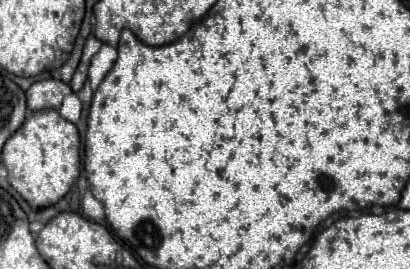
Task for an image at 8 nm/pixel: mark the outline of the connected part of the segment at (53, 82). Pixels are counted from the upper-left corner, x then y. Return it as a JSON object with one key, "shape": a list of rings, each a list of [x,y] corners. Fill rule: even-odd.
{"shape":[[[42,79],[36,81],[28,91],[28,107],[32,111],[44,111],[44,109],[60,109],[62,99],[70,95],[70,85],[58,81],[58,79]]]}

